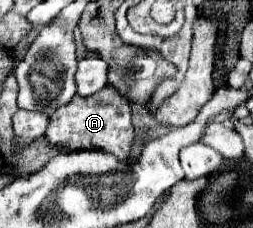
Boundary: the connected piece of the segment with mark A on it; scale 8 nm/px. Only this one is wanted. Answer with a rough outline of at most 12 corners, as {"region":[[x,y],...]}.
{"region":[[106,86],[50,116],[46,136],[64,150],[128,160],[128,100]]}

